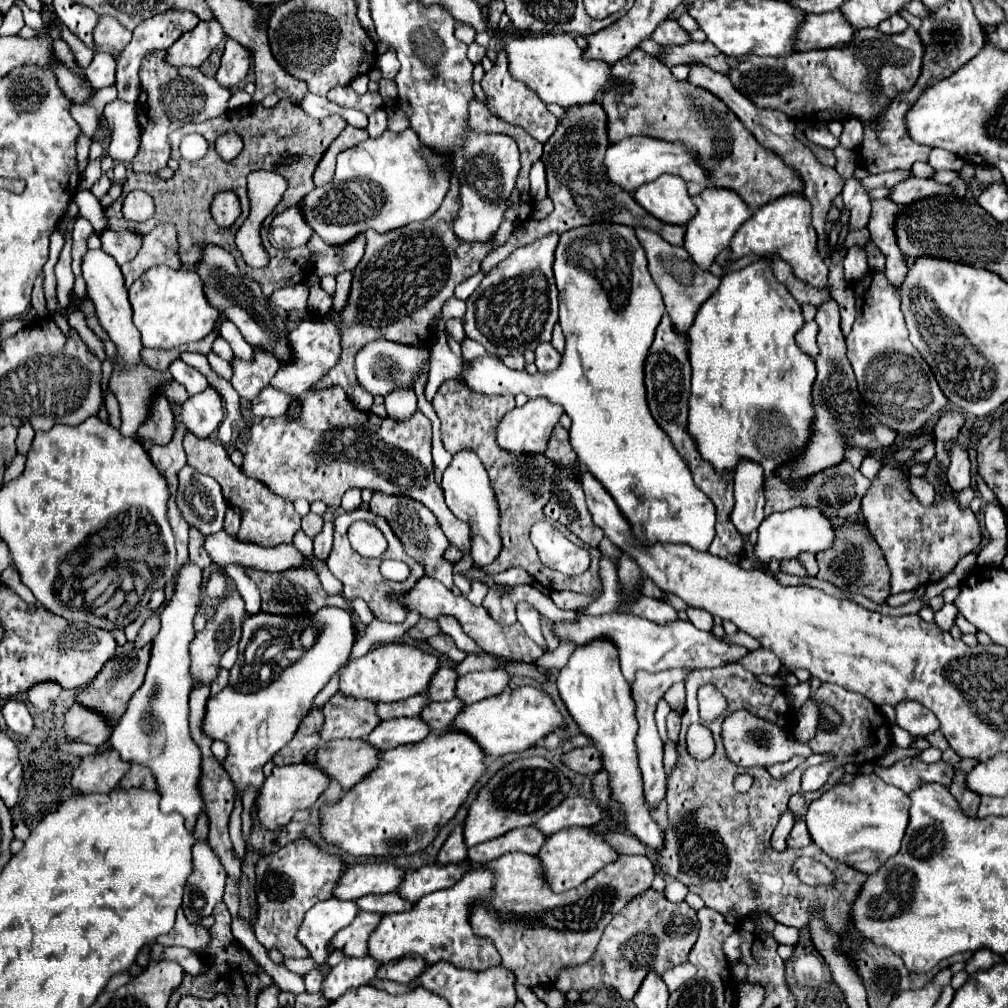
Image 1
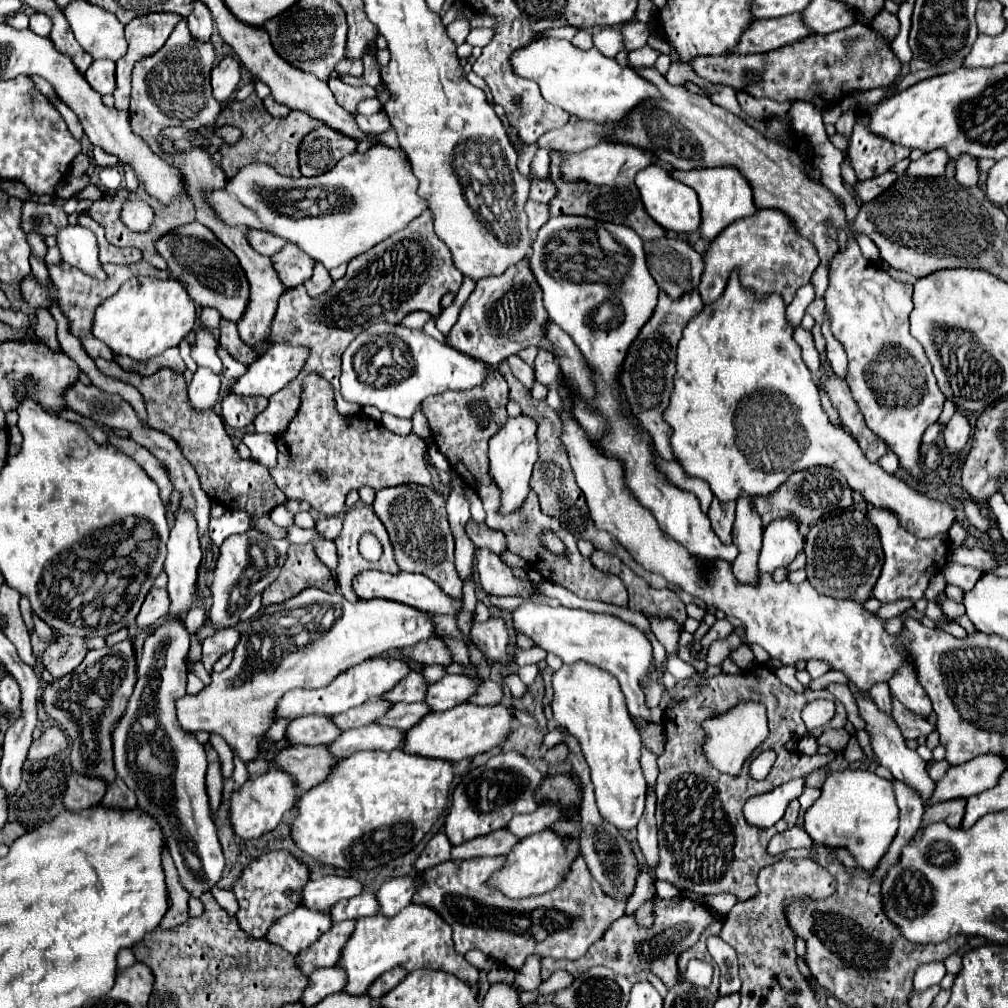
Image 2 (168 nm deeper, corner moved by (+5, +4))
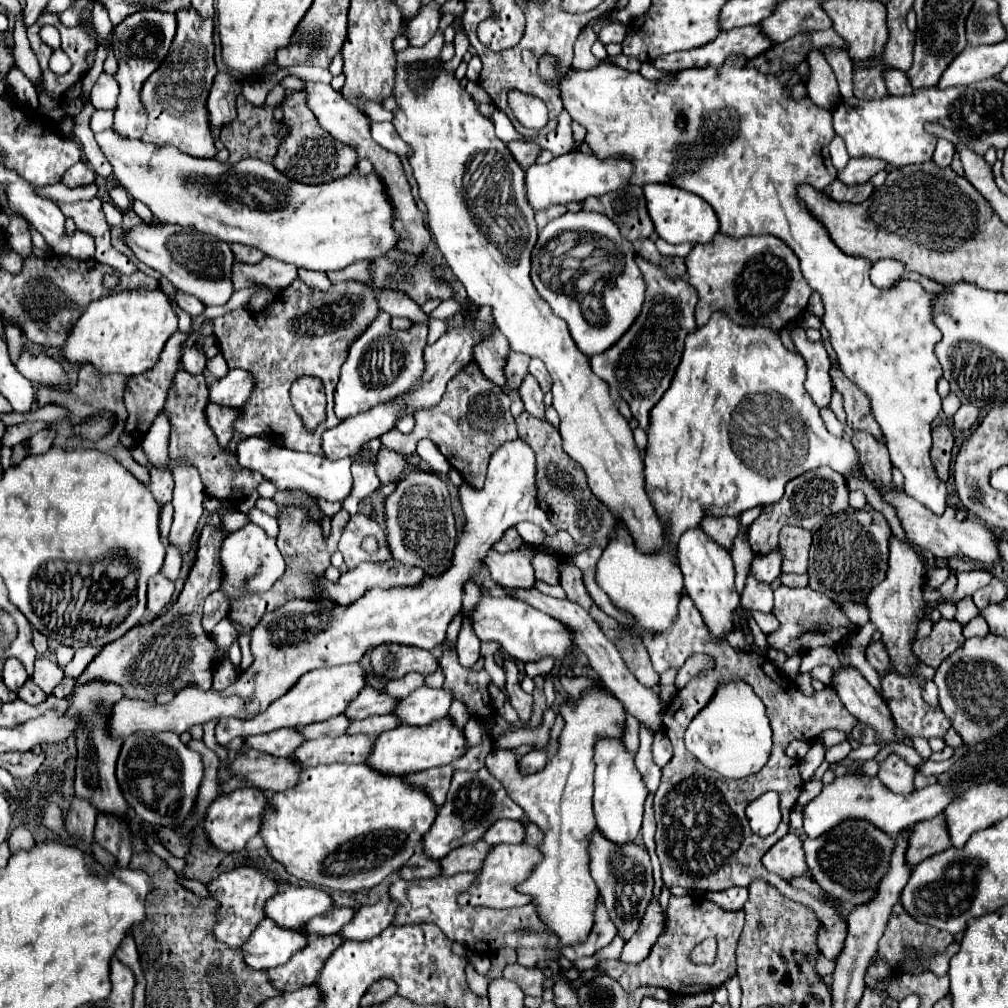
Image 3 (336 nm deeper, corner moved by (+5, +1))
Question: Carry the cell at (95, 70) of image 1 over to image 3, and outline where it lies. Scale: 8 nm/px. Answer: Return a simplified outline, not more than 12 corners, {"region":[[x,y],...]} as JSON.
{"region":[[98,77],[90,101],[96,109],[114,109],[118,97],[116,77]]}

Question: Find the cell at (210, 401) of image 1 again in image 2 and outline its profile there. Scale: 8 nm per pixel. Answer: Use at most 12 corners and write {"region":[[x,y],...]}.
{"region":[[198,368],[188,386],[194,408],[214,406],[220,376]]}

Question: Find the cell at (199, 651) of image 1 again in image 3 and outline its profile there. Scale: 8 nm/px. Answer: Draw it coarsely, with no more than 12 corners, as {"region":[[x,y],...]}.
{"region":[[250,523],[222,541],[230,603],[284,573],[276,539]]}

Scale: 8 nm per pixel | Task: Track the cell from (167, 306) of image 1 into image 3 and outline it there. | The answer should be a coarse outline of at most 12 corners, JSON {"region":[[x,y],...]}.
{"region":[[162,289],[88,305],[62,353],[100,373],[150,371],[178,315]]}

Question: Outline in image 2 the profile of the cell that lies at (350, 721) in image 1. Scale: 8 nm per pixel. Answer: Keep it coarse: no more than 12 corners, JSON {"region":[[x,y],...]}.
{"region":[[302,716],[286,728],[288,744],[318,746],[340,736],[332,718]]}

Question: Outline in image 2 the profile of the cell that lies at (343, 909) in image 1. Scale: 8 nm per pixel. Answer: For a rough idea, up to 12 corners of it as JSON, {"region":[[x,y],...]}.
{"region":[[298,906],[264,940],[298,954],[328,928],[324,912]]}

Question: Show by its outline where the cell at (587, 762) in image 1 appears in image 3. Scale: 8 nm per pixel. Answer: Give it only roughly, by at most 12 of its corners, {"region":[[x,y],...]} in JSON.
{"region":[[536,749],[522,757],[520,771],[536,773],[548,761],[548,749]]}

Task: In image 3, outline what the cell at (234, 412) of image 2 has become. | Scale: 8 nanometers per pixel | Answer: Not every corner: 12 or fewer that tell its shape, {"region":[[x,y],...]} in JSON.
{"region":[[216,403],[206,407],[206,417],[222,447],[234,437],[238,409]]}

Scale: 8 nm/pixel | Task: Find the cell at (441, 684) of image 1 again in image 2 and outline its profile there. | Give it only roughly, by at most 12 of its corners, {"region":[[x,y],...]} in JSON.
{"region":[[410,672],[382,700],[422,702],[428,684],[420,672]]}

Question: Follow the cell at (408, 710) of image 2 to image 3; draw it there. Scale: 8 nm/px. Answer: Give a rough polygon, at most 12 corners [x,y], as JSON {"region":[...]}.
{"region":[[374,715],[354,721],[348,733],[378,737],[398,723],[398,715]]}

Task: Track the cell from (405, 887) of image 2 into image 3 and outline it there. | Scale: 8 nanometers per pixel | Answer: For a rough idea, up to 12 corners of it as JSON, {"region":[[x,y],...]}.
{"region":[[398,903],[364,905],[342,929],[344,939],[376,937],[392,925]]}

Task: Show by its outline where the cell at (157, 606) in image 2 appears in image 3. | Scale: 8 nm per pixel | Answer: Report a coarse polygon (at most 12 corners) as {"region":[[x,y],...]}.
{"region":[[154,575],[148,583],[148,611],[162,613],[172,601],[174,583]]}

